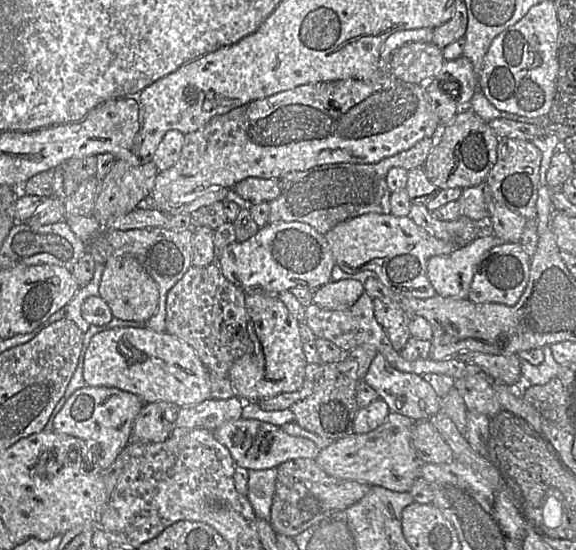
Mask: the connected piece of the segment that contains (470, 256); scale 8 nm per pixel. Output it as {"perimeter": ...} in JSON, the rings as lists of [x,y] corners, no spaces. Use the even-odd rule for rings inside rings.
{"perimeter":[[[482,233],[465,247],[430,258],[427,276],[436,294],[466,299],[481,256],[496,245],[499,242],[492,233]]]}

